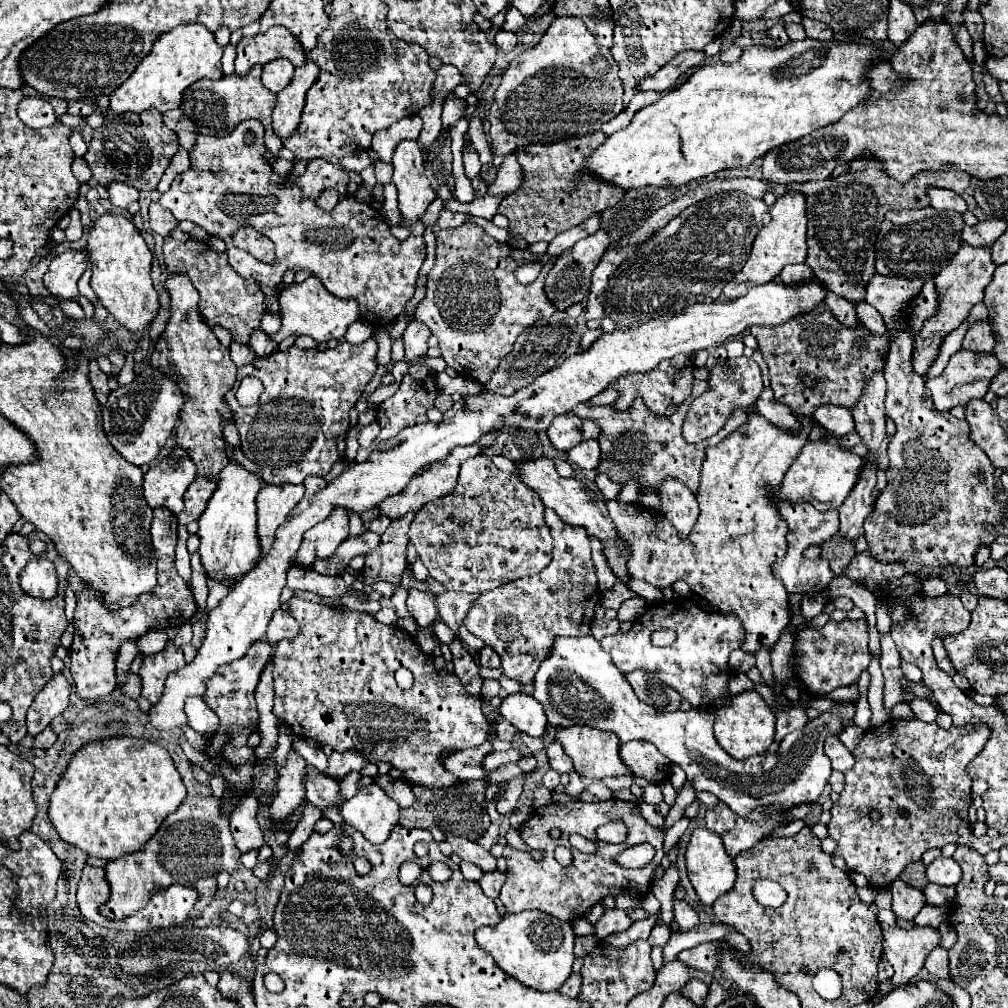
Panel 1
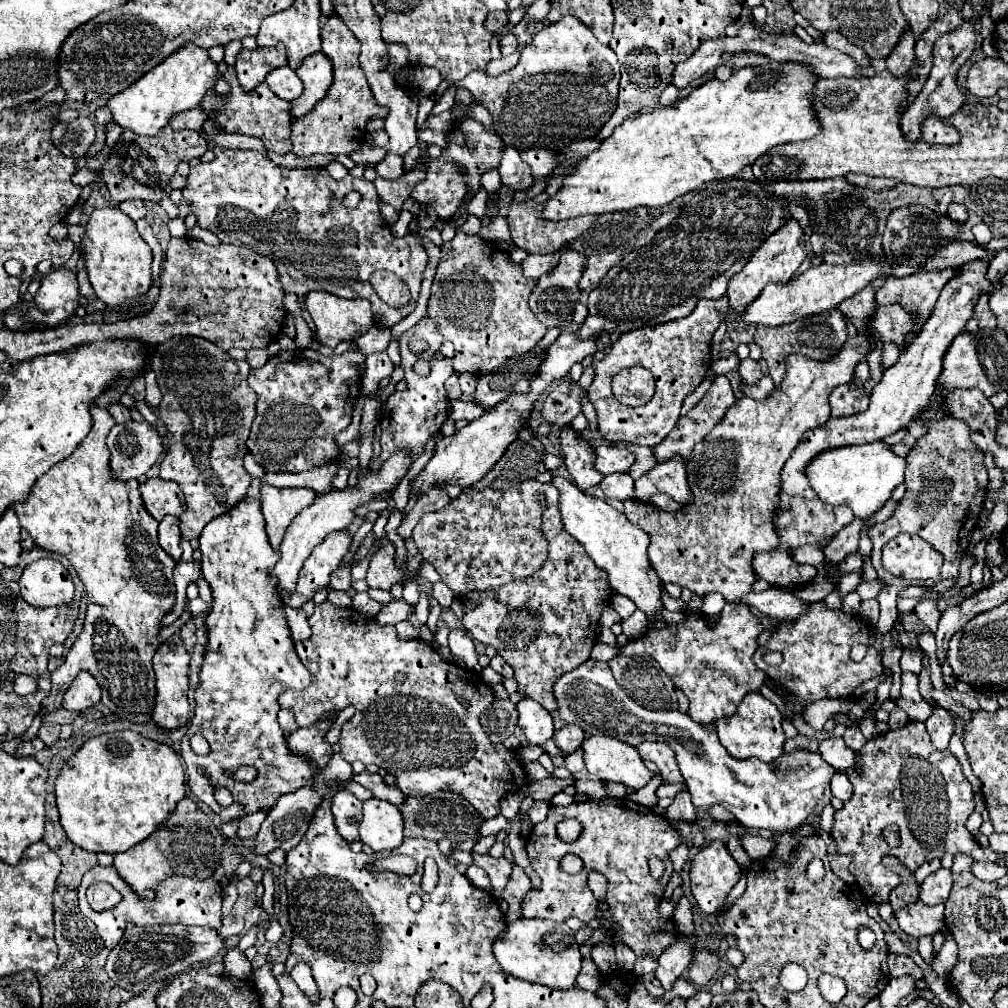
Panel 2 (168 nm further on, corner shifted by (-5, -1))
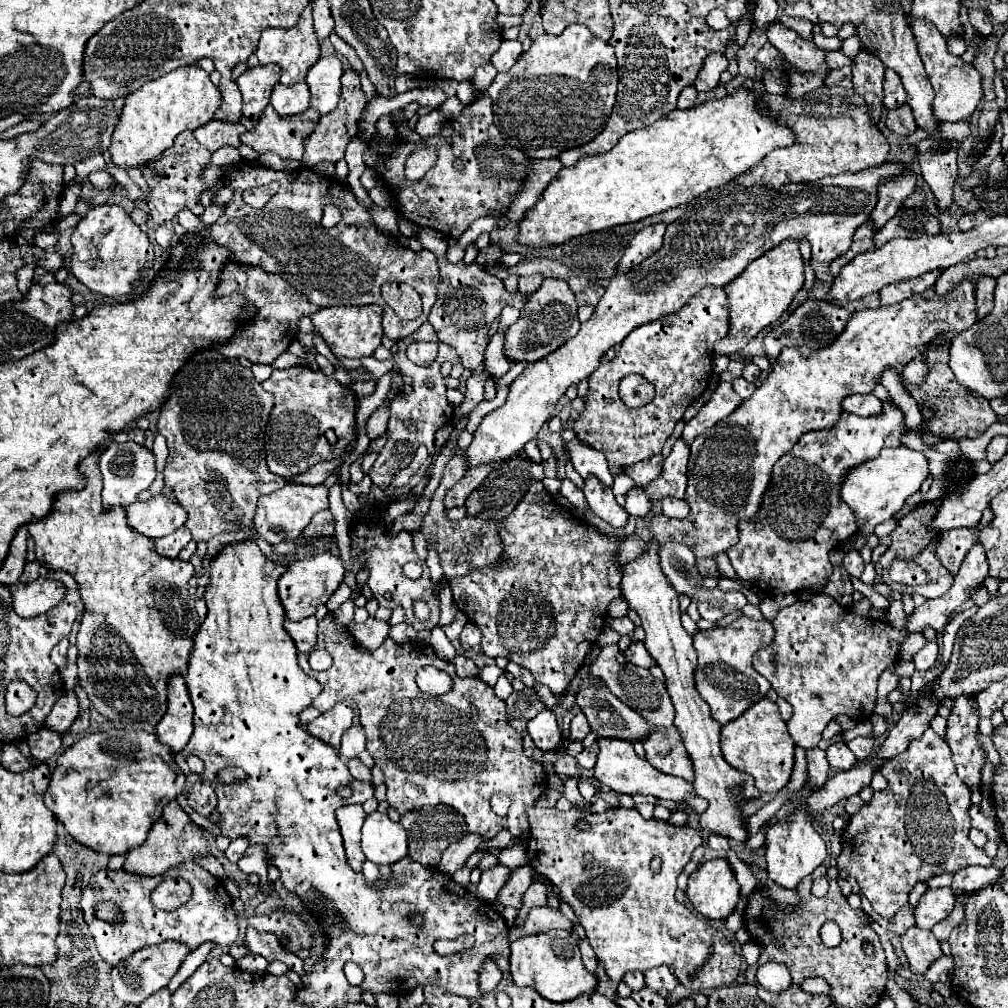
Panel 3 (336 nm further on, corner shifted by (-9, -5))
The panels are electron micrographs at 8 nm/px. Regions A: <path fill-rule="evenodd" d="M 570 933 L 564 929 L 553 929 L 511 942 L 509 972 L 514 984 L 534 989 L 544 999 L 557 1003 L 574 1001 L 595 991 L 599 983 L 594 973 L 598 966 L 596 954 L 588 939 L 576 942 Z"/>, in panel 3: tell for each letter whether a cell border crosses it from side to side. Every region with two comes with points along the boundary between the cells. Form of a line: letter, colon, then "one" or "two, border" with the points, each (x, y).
A: two, border (577, 942), (581, 962), (593, 973)

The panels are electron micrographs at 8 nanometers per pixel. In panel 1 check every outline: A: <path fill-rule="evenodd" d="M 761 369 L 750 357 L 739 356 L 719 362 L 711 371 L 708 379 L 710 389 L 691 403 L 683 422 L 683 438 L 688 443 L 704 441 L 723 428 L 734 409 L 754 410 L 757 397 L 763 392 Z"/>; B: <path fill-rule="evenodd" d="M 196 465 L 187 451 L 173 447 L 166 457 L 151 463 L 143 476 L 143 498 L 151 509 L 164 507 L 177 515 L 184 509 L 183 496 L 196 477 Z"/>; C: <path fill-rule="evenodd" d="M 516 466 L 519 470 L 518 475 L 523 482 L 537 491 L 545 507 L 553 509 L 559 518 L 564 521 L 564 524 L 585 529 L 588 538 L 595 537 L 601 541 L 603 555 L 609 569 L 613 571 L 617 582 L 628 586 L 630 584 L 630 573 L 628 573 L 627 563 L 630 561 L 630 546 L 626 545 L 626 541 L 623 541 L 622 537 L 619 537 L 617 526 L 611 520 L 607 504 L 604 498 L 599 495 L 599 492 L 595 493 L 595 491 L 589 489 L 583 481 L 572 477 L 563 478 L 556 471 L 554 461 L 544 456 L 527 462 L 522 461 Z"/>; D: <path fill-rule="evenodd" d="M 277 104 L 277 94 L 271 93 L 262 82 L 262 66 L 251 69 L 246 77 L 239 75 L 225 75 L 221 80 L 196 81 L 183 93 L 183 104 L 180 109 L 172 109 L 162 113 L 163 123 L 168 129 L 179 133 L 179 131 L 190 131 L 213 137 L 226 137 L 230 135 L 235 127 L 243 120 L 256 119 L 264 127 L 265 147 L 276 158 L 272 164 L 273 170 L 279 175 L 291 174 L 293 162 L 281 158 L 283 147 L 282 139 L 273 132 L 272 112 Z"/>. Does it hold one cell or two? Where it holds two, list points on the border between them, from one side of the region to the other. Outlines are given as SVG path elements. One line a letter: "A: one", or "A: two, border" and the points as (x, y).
A: one
B: one
C: one
D: two, border (180, 108), (194, 124), (198, 133)

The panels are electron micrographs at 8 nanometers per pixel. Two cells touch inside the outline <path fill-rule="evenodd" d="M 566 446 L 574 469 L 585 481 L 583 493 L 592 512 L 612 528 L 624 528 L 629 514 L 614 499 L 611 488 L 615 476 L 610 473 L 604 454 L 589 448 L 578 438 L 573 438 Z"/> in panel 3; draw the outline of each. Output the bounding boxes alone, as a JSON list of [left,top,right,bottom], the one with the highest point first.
[[566,438,615,488],[583,478,629,528]]

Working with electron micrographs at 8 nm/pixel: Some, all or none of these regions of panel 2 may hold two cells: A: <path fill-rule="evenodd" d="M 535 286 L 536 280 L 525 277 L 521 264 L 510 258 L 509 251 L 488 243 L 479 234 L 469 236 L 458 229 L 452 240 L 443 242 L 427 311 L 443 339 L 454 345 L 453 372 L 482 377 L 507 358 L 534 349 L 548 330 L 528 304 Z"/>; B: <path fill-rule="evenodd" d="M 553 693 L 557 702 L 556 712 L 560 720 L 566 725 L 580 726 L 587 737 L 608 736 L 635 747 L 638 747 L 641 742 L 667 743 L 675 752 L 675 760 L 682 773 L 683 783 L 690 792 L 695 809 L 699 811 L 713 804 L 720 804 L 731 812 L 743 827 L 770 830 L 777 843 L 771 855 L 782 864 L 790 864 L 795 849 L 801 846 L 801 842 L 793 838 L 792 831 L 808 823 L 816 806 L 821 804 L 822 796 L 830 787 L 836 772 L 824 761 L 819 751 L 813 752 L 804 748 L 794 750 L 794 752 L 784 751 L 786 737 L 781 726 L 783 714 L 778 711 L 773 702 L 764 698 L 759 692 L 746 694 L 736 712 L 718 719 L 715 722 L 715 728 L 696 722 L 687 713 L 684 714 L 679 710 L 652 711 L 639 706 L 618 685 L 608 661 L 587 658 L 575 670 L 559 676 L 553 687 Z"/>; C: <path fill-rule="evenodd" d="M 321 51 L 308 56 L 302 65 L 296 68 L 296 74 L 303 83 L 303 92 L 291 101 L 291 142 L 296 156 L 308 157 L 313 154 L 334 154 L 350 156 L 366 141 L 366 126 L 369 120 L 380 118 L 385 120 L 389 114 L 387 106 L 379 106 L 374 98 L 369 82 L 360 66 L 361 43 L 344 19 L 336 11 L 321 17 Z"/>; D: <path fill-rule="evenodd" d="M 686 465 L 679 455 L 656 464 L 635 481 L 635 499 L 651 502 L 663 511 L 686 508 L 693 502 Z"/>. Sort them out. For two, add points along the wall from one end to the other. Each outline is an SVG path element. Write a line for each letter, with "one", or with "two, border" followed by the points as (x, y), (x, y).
A: one
B: two, border (715, 727), (721, 745), (733, 757), (755, 756), (770, 762), (784, 752)
C: two, border (320, 51), (332, 64), (331, 83), (325, 94), (309, 112), (292, 120)
D: two, border (648, 500), (656, 492), (662, 492), (676, 501), (681, 508)

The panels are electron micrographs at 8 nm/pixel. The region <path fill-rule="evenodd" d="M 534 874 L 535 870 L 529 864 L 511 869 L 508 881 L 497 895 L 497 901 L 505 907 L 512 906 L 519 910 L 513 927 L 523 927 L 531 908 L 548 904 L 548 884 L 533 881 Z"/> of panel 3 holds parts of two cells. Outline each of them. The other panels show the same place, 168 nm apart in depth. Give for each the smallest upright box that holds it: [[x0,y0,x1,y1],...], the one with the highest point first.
[[497,864,535,910],[513,881,548,927]]

